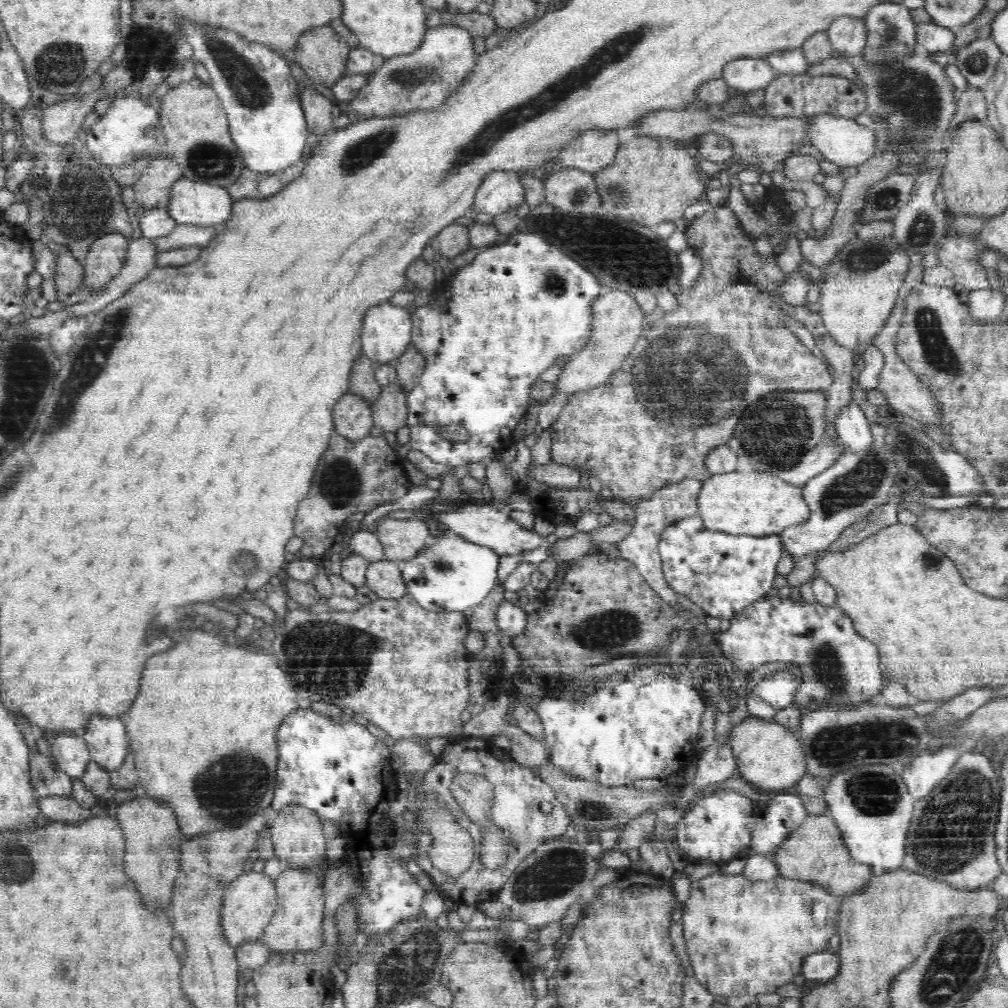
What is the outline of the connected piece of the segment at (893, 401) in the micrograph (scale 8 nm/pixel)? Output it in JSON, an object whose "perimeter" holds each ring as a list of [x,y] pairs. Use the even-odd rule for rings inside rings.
{"perimeter":[[[896,352],[886,354],[884,358],[884,370],[877,376],[877,389],[882,391],[886,402],[909,421],[916,420],[920,424],[943,429],[928,388],[904,361],[896,360]]]}

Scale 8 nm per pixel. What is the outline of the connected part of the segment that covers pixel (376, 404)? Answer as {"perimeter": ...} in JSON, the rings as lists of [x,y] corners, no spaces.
{"perimeter":[[[397,383],[386,384],[380,390],[380,396],[371,404],[371,411],[373,414],[374,430],[386,432],[400,431],[400,428],[407,424],[407,394],[404,393],[404,390],[401,390]]]}

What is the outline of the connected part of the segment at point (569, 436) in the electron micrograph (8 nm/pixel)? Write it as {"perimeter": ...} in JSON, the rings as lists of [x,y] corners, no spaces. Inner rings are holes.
{"perimeter":[[[723,204],[714,207],[712,210],[705,212],[687,226],[685,231],[689,248],[696,247],[701,258],[703,258],[703,272],[695,283],[676,296],[679,301],[677,309],[669,312],[663,318],[657,320],[653,325],[644,322],[643,334],[639,336],[635,347],[627,354],[619,369],[612,373],[604,384],[597,385],[596,388],[585,389],[582,392],[576,392],[569,396],[566,406],[562,408],[556,422],[551,424],[551,435],[553,443],[551,446],[552,462],[558,465],[565,465],[580,471],[580,474],[588,479],[593,476],[600,480],[602,487],[606,487],[614,497],[624,500],[625,504],[636,506],[648,500],[652,494],[660,491],[669,485],[679,484],[680,480],[694,479],[706,480],[711,478],[711,473],[706,467],[707,457],[714,448],[728,444],[732,438],[734,428],[736,428],[736,416],[740,412],[734,412],[734,402],[742,402],[744,396],[752,404],[764,395],[772,391],[790,390],[790,391],[820,391],[821,394],[826,392],[831,386],[833,376],[831,375],[830,366],[823,359],[814,356],[811,350],[794,334],[794,331],[788,328],[784,321],[784,312],[778,304],[782,300],[780,295],[780,286],[786,280],[786,273],[776,266],[776,256],[773,254],[770,258],[760,258],[754,247],[754,239],[750,238],[740,227],[738,217],[734,211],[730,210]]]}

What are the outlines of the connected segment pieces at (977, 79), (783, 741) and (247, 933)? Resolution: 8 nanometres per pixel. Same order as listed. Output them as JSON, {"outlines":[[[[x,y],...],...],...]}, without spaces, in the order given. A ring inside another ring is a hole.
{"outlines":[[[[991,37],[978,39],[960,50],[956,64],[968,85],[983,89],[994,76],[997,64],[1003,56]]],[[[747,716],[732,728],[729,745],[742,779],[761,792],[781,792],[795,786],[808,773],[805,752],[799,738],[774,720]]],[[[241,874],[228,884],[222,898],[222,927],[224,937],[231,942],[232,948],[237,950],[248,942],[259,941],[264,930],[272,920],[278,902],[275,880],[264,874]]]]}

